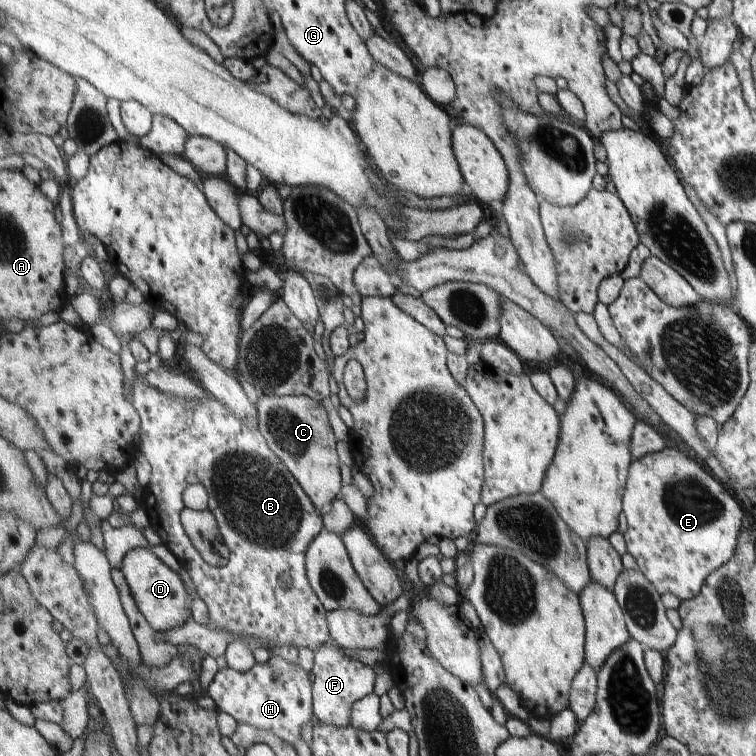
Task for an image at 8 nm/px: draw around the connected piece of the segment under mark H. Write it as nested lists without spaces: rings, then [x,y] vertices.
[[[274,655],[265,664],[257,664],[246,673],[237,672],[229,666],[220,669],[209,683],[207,691],[215,702],[215,708],[230,714],[238,723],[249,723],[253,728],[275,733],[293,745],[301,738],[301,726],[311,722],[314,714],[313,681],[310,676],[299,663],[287,662],[283,656]]]

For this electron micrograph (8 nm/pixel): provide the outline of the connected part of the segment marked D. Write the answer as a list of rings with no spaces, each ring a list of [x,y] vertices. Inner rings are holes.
[[[146,547],[130,550],[120,569],[127,577],[137,606],[155,630],[170,631],[191,618],[192,600],[189,600],[181,576],[165,566],[153,550]]]

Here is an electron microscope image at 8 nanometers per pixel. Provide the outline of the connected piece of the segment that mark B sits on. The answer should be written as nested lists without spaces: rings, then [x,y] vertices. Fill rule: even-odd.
[[[134,375],[131,393],[124,390],[124,396],[140,414],[140,448],[152,466],[151,484],[146,489],[142,505],[146,507],[150,524],[160,535],[161,542],[174,554],[182,568],[188,570],[198,596],[207,603],[210,614],[208,627],[242,636],[257,636],[268,641],[268,648],[294,646],[317,652],[321,648],[319,646],[331,639],[331,634],[328,610],[308,579],[307,552],[309,545],[325,529],[323,514],[273,452],[259,426],[257,429],[247,427],[236,414],[213,397],[200,403],[189,403],[149,385],[144,376]],[[193,483],[204,484],[208,490],[208,509],[215,515],[219,530],[230,548],[230,559],[224,567],[210,565],[184,529],[181,520],[181,513],[186,509],[184,492]]]

